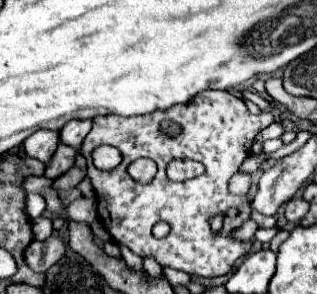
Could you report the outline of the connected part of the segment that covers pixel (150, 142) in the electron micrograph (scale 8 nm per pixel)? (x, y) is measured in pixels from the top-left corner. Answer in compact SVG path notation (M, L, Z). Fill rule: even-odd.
M204 91L188 105L176 105L168 111L156 111L152 115L96 117L92 131L86 135L86 151L82 145L82 153L88 159L88 177L92 179L98 195L98 217L108 229L112 241L126 245L140 257L154 257L162 267L172 267L202 277L226 275L234 267L236 259L246 255L252 245L250 241L238 243L230 237L232 229L240 227L248 219L250 205L246 195L234 197L228 193L228 179L248 157L254 137L270 123L274 123L274 115L270 111L260 111L254 115L248 111L244 101L234 97L230 91ZM164 119L172 119L182 125L182 133L176 139L160 133L160 121ZM104 143L122 153L122 163L112 171L100 171L92 163L92 151ZM138 157L150 157L158 165L156 177L146 185L130 179L126 171L128 165ZM180 157L200 161L206 171L200 177L182 183L170 181L166 175L166 165ZM226 209L236 209L238 215L224 217L222 231L212 233L208 217ZM158 221L166 221L172 227L170 235L164 239L156 239L152 235L152 227Z

